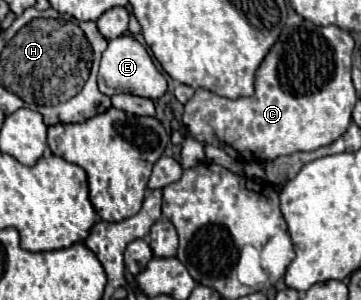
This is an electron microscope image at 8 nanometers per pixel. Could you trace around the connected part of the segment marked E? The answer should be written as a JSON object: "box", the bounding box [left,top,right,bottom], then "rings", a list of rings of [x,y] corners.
{"box":[98,35,168,101],"rings":[[[120,35],[108,41],[108,47],[102,55],[98,89],[108,97],[114,97],[116,93],[134,93],[138,97],[148,97],[156,101],[166,93],[168,83],[166,83],[166,77],[156,69],[148,51],[132,35]]]}

